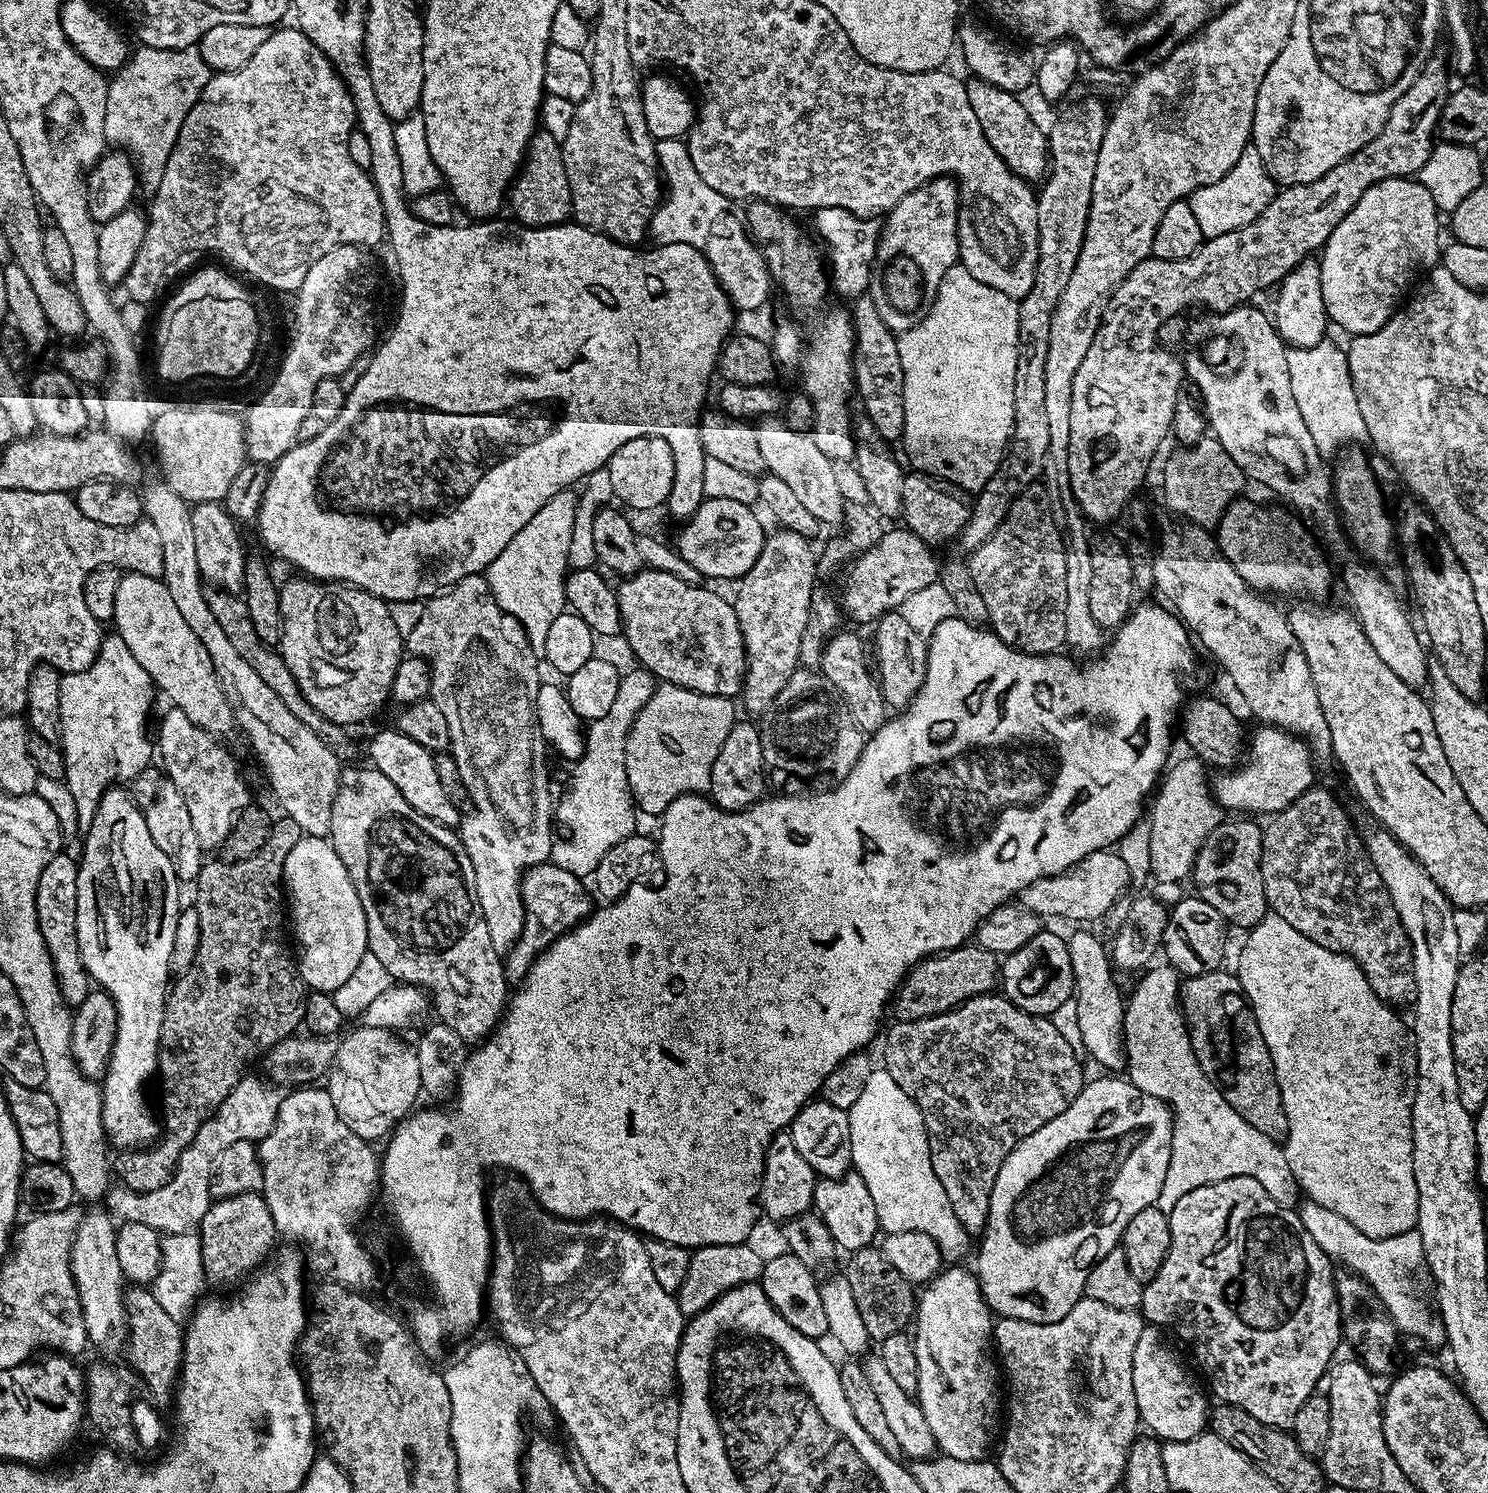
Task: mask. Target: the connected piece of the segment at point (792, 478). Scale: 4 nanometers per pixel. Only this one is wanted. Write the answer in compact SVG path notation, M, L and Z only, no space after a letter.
M773 417L761 419L755 425L755 430L765 469L771 475L781 478L796 495L798 502L802 503L814 518L818 518L821 525L825 527L832 524L841 525L845 503L842 493L839 492L838 482L835 481L835 463L826 458L826 454L819 449L811 433L794 431Z

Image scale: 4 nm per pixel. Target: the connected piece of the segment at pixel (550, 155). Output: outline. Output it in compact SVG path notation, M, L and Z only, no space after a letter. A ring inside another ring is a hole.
M537 130L524 154L524 163L510 185L510 204L517 221L525 228L549 228L565 223L572 216L570 182L562 162L561 141L552 132Z

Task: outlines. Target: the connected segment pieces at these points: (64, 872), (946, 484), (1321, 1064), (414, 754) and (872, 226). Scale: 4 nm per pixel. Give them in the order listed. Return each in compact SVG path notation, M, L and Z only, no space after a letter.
M61 854L50 858L50 863L42 870L36 895L36 913L46 946L56 961L56 974L65 989L84 987L90 978L80 960L80 947L76 933L76 907L78 906L78 870L77 857Z
M919 470L913 471L914 474L905 475L900 484L900 506L903 523L918 538L922 538L926 543L933 546L948 544L961 535L961 532L968 524L968 519L972 513L973 497L964 489L956 484L951 484L949 480L939 480L936 476L927 475Z
M1269 914L1264 917L1261 924L1256 925L1245 936L1248 937L1245 938L1244 949L1240 952L1238 975L1240 985L1244 987L1244 995L1247 996L1248 1002L1252 1006L1252 1013L1256 1015L1260 1033L1268 1047L1268 1053L1272 1055L1272 1070L1276 1074L1276 1081L1280 1087L1280 1103L1286 1110L1286 1122L1288 1123L1288 1134L1282 1144L1285 1157L1280 1153L1281 1145L1279 1143L1266 1138L1258 1130L1248 1127L1246 1118L1242 1118L1242 1114L1238 1114L1238 1110L1234 1110L1234 1106L1230 1106L1230 1102L1224 1101L1219 1087L1213 1083L1207 1072L1200 1069L1200 1063L1188 1037L1188 1028L1184 1025L1184 1013L1180 1011L1182 977L1171 964L1160 962L1158 965L1159 963L1157 963L1141 975L1145 976L1137 982L1132 997L1130 995L1127 997L1124 1010L1124 1055L1126 1057L1127 1079L1131 1080L1134 1086L1138 1086L1138 1090L1142 1090L1146 1096L1163 1100L1172 1110L1170 1166L1166 1170L1166 1182L1162 1182L1162 1190L1158 1194L1155 1205L1161 1211L1170 1213L1174 1210L1174 1206L1178 1206L1178 1198L1182 1198L1184 1192L1198 1190L1200 1184L1213 1184L1226 1176L1255 1176L1258 1182L1264 1184L1265 1190L1271 1192L1276 1199L1281 1199L1288 1192L1289 1168L1293 1178L1300 1183L1301 1190L1316 1203L1299 1205L1300 1221L1302 1226L1306 1226L1306 1230L1310 1230L1310 1238L1314 1238L1314 1242L1318 1242L1318 1246L1328 1255L1328 1259L1337 1265L1344 1264L1340 1266L1355 1272L1357 1276L1361 1276L1376 1291L1376 1297L1383 1302L1388 1316L1401 1333L1409 1332L1410 1335L1417 1336L1418 1339L1425 1340L1428 1344L1443 1345L1445 1335L1441 1321L1434 1315L1432 1308L1428 1309L1427 1302L1416 1293L1416 1271L1420 1267L1422 1269L1425 1267L1426 1257L1422 1238L1419 1232L1413 1230L1418 1218L1418 1186L1414 1182L1414 1162L1412 1161L1412 1107L1416 1093L1416 1041L1412 1039L1409 1025L1405 1021L1403 1024L1400 1020L1388 1020L1389 1005L1379 1000L1374 994L1374 990L1370 990L1370 982L1366 982L1362 970L1352 959L1342 955L1341 952L1333 952L1330 948L1323 948L1318 942L1298 934L1298 930L1294 930L1294 926L1290 926L1290 922L1286 922L1286 918L1278 918Z
M388 728L378 733L368 744L368 756L372 759L369 760L371 767L386 774L390 782L400 785L402 798L406 798L406 802L410 802L418 814L426 814L426 818L437 820L439 824L452 826L457 823L457 805L446 794L446 790L442 790L442 782L438 782L438 770L434 770L432 765L433 757L426 754L424 747L414 742L407 731L395 732Z
M818 208L815 209L814 216L815 235L826 245L826 260L830 265L830 280L835 291L837 288L842 295L852 296L851 298L865 295L868 283L872 280L872 265L876 262L881 225L875 219L854 216L841 208Z

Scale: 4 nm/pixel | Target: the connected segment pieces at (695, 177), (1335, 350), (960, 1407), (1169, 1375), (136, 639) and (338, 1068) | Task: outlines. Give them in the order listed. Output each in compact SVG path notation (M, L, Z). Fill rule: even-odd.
M678 138L657 141L656 159L666 187L666 195L649 224L651 237L655 237L659 245L684 244L702 248L714 222L727 213L727 206L730 206L728 197L718 193L718 190L702 180L694 167L693 159L690 158L685 141Z
M1325 338L1318 346L1309 348L1288 348L1286 366L1290 370L1290 390L1294 390L1294 402L1298 402L1298 410L1302 414L1302 422L1306 422L1306 430L1310 430L1310 438L1314 438L1314 446L1318 446L1320 455L1328 458L1331 452L1339 450L1343 444L1351 440L1364 440L1367 437L1366 422L1362 422L1362 410L1358 410L1358 398L1350 378L1348 369L1348 353L1343 347L1331 344Z
M948 1266L937 1272L919 1293L912 1341L918 1358L916 1396L926 1422L930 1422L936 1445L947 1459L982 1460L989 1455L988 1447L995 1436L997 1439L1002 1424L1002 1372L994 1359L993 1313L980 1292L979 1279L969 1269L968 1273L960 1267L964 1266Z
M1146 1326L1138 1334L1138 1346L1134 1346L1134 1398L1140 1411L1143 1427L1151 1435L1164 1442L1192 1440L1205 1431L1210 1420L1210 1404L1204 1401L1200 1388L1188 1377L1184 1364L1172 1353L1170 1345L1164 1341L1165 1333L1155 1326Z
M124 572L118 582L112 620L122 642L130 646L130 654L138 658L138 666L150 674L153 685L159 691L161 688L168 695L167 703L171 707L180 708L186 718L217 738L224 738L234 728L232 707L218 682L210 654L206 654L206 646L198 642L194 630L186 626L163 579Z
M357 1026L344 1041L336 1045L336 1054L331 1069L326 1076L326 1087L330 1094L330 1102L334 1102L334 1110L338 1110L338 1118L358 1134L358 1138L369 1142L387 1137L392 1129L417 1107L416 1099L422 1096L420 1071L418 1070L418 1054L415 1047L403 1040L403 1035L390 1028L365 1028Z

